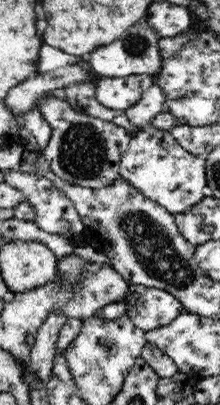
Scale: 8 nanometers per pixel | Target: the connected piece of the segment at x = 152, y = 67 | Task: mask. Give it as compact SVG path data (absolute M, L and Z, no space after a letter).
M142 19L136 25L128 27L128 30L125 30L120 38L87 54L86 60L96 78L124 78L132 75L154 77L162 70L163 57L162 51L160 51L160 34L150 21Z

